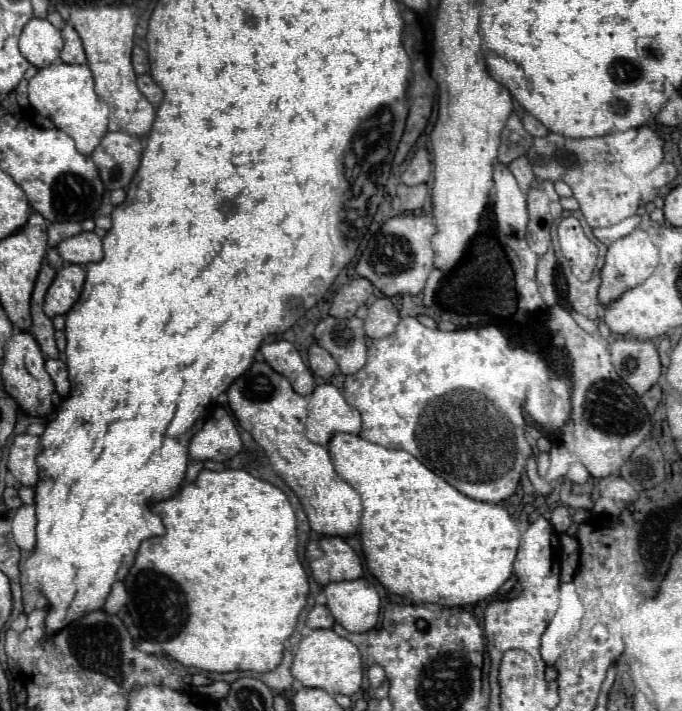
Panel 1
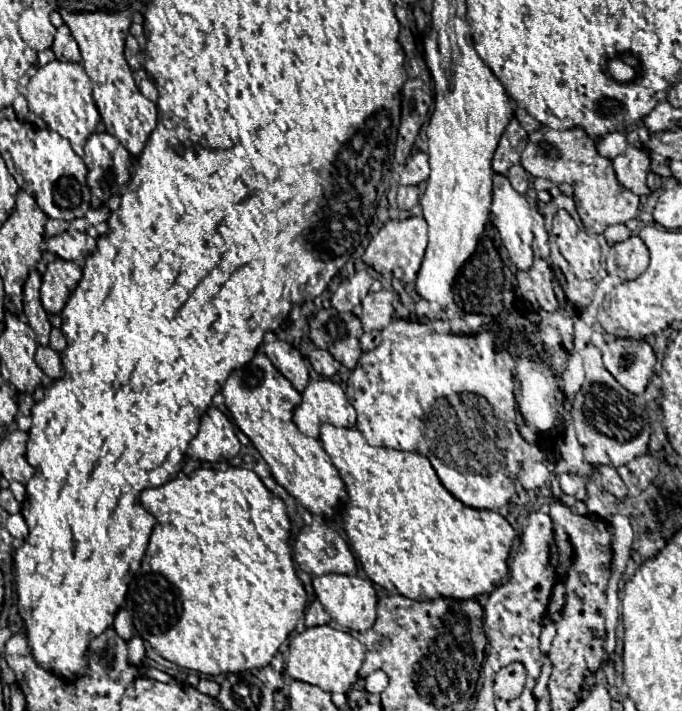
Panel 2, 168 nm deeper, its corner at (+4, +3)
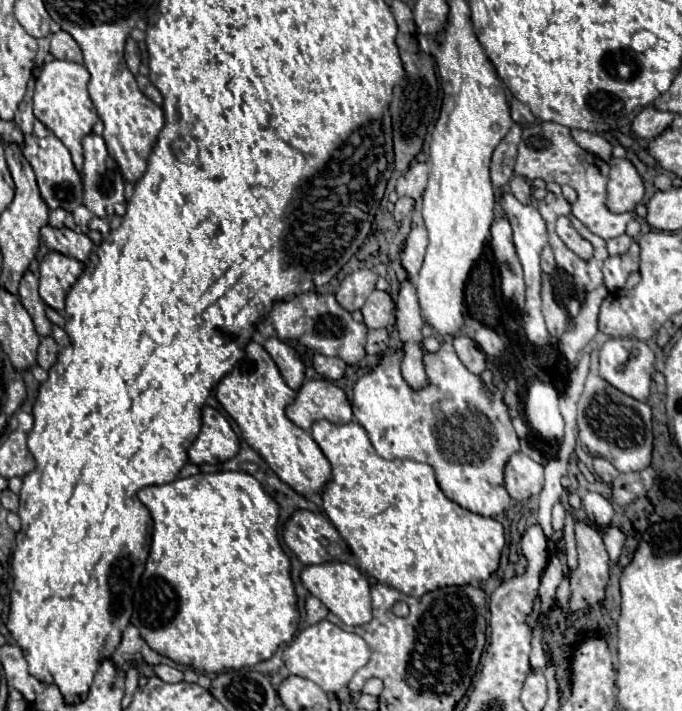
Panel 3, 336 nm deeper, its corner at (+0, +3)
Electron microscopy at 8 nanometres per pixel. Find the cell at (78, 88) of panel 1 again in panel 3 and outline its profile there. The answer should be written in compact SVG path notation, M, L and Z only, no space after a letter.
M52 60L44 64L40 76L36 78L36 88L34 88L34 116L54 136L58 136L64 142L78 170L82 170L82 160L84 160L82 138L90 134L92 126L98 122L96 108L88 96L88 82L90 82L90 72L86 72L84 64L68 60Z

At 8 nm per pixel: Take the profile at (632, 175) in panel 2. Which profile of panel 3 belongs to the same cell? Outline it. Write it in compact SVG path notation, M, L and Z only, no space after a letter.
M628 158L610 160L610 180L608 180L608 202L612 212L634 210L644 198L644 182L636 166Z

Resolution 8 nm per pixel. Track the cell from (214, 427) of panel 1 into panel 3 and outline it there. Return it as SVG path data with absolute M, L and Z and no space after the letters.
M212 406L202 408L202 430L188 450L194 464L222 464L238 454L238 438L228 420Z

